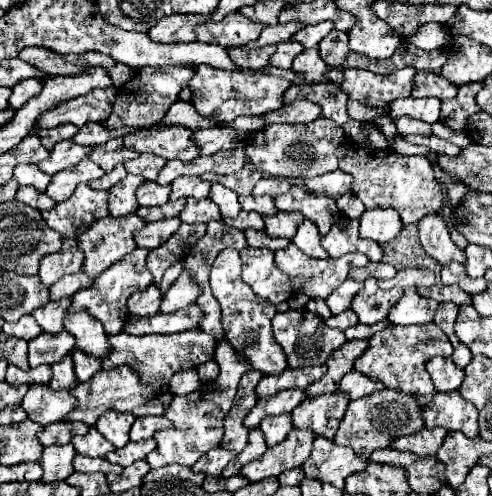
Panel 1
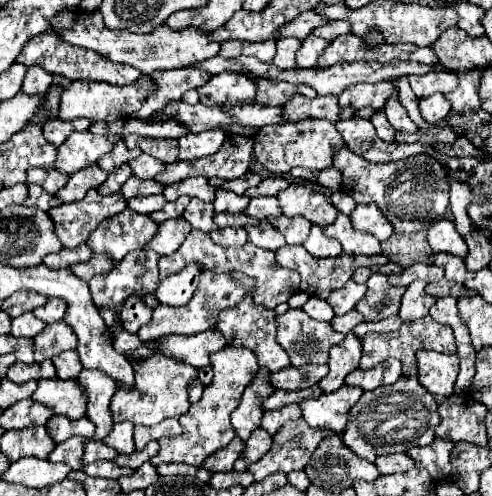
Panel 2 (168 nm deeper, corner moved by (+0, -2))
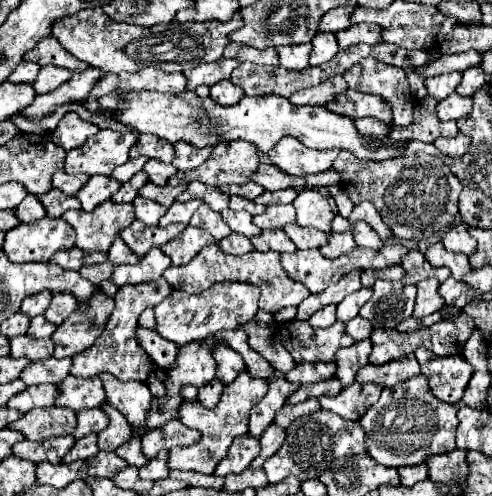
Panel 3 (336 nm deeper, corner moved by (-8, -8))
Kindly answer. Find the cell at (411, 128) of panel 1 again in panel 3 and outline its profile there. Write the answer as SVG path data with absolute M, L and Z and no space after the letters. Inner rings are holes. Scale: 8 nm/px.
M366 58L344 72L344 80L352 90L380 96L390 104L396 126L412 124L412 96L406 72L398 66L384 64L376 58Z

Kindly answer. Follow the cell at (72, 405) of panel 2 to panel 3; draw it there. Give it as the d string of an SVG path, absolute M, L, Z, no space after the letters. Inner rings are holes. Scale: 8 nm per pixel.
M66 376L60 384L60 396L56 400L56 406L70 408L74 412L80 412L84 408L98 408L104 404L104 388L100 378L74 378Z

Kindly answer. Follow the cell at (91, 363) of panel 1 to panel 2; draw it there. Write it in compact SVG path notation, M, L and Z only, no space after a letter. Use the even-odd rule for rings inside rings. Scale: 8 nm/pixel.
M82 370L78 376L78 384L84 390L84 396L88 398L88 418L96 426L96 440L104 440L112 430L112 414L108 410L110 398L116 390L116 382L108 378L108 374L100 370Z

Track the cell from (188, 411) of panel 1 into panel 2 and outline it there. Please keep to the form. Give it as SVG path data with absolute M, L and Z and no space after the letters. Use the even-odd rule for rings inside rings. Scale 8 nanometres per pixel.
M226 346L224 350L212 354L210 362L212 362L212 370L214 370L212 382L204 388L202 398L196 404L192 404L186 414L182 414L178 418L184 432L174 438L160 438L158 440L160 452L150 458L150 464L158 466L164 462L180 462L180 464L190 464L190 466L198 468L204 462L204 458L208 458L216 450L228 446L232 442L232 438L236 436L232 430L232 424L230 424L230 414L232 414L232 410L236 410L244 388L248 386L248 382L254 378L256 370L258 370L256 356L252 354L252 350Z

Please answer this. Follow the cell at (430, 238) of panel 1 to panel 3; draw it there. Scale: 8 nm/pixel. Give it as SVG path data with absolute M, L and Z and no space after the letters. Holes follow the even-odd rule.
M464 224L452 226L452 228L444 234L442 244L444 244L444 248L448 248L450 252L462 252L462 254L466 254L466 256L470 256L472 252L476 252L476 240L472 240L472 236L468 234L468 230L466 230Z

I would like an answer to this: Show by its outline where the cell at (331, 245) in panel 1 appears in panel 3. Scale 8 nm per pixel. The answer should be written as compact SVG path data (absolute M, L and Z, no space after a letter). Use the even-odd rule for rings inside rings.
M356 222L356 224L352 224L352 234L354 234L354 240L356 240L358 246L372 248L372 250L384 246L384 242L380 240L380 236L378 236L378 234L372 230L372 226L366 224L366 222Z

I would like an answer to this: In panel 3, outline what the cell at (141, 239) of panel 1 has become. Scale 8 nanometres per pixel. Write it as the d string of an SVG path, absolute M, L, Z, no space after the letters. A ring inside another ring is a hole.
M188 226L180 236L170 240L168 244L164 244L162 250L170 256L174 266L182 266L182 264L188 264L202 248L206 248L210 244L216 244L216 240L212 238L210 232Z

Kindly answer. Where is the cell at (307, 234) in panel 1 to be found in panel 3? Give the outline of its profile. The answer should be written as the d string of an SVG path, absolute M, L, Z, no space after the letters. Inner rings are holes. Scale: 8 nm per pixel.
M352 232L330 234L328 244L322 246L320 252L322 252L322 256L326 256L326 258L336 258L336 256L340 256L340 254L344 254L344 252L350 252L354 246L356 246L356 242L354 242L354 238L352 238Z

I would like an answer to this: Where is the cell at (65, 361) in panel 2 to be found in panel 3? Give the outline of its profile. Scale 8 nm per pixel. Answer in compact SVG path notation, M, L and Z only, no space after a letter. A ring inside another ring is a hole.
M158 278L158 282L144 282L144 284L124 284L120 286L118 294L114 296L116 300L116 308L112 312L112 316L108 318L108 324L102 332L100 338L96 338L94 346L90 346L86 352L80 352L72 358L72 368L70 374L72 376L80 376L80 378L94 378L102 372L110 372L112 376L116 376L120 382L128 382L128 380L140 380L144 382L152 370L152 358L144 352L144 348L140 348L138 340L136 340L136 328L138 328L138 316L154 306L160 304L168 294L172 292L172 286L164 280Z

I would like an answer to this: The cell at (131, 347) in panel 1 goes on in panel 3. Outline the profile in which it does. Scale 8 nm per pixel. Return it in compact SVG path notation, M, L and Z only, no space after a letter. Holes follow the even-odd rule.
M220 344L220 348L216 348L214 360L216 360L216 364L218 364L216 376L218 376L224 384L230 384L242 370L246 370L246 364L244 364L242 356L240 356L238 352L234 352L228 344Z

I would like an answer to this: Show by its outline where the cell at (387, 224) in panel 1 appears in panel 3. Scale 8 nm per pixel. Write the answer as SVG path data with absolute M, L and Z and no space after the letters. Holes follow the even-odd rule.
M362 202L362 204L358 204L358 206L354 206L354 210L352 210L352 214L348 216L348 222L350 224L354 224L354 222L358 222L358 220L364 220L364 222L368 222L376 232L378 232L378 236L382 238L382 240L388 240L390 236L392 236L392 232L390 232L390 228L382 222L382 218L380 218L380 214L376 212L376 208L370 204L370 202Z

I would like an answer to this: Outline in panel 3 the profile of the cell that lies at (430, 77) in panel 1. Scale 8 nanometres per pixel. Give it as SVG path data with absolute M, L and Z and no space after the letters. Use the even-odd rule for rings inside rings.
M450 72L450 74L428 78L426 88L428 88L430 96L434 96L436 100L444 100L446 96L450 96L456 90L460 80L462 80L462 72Z

